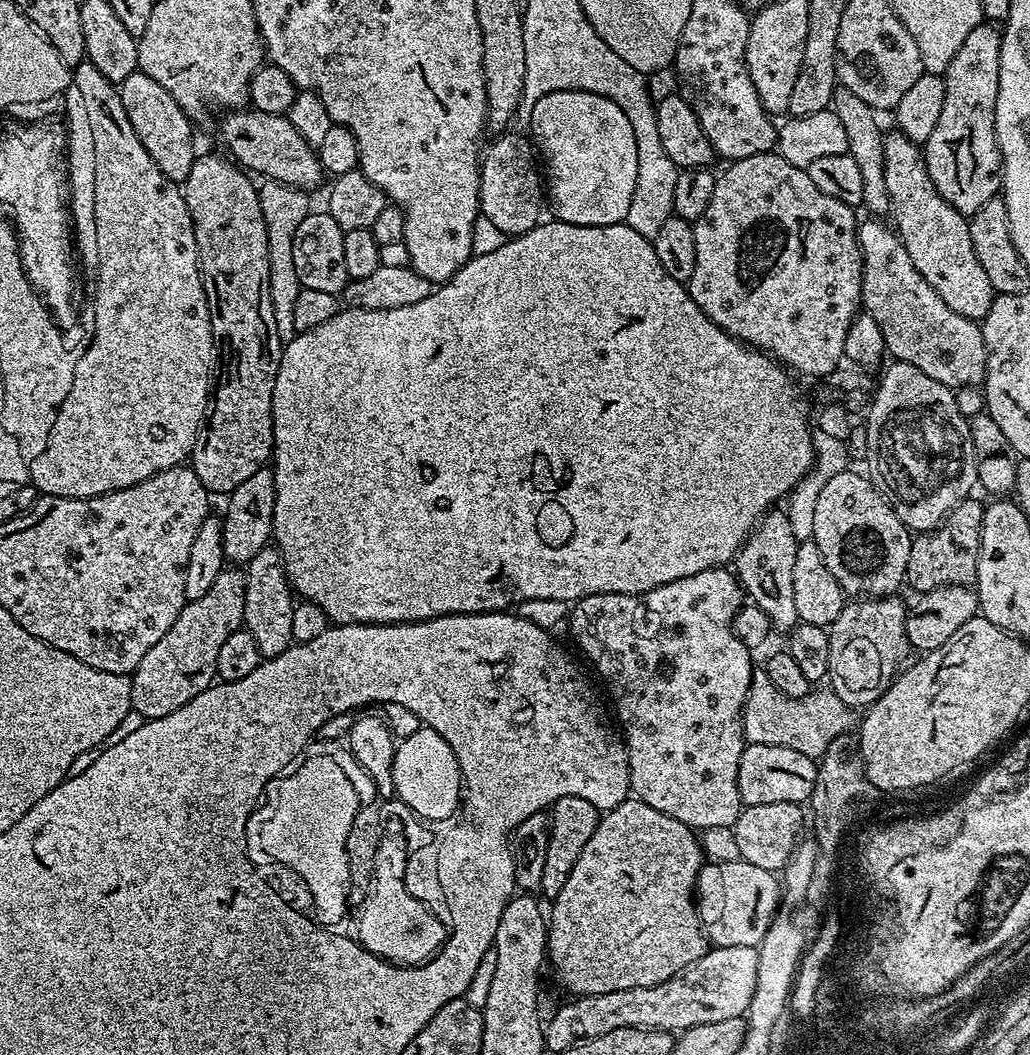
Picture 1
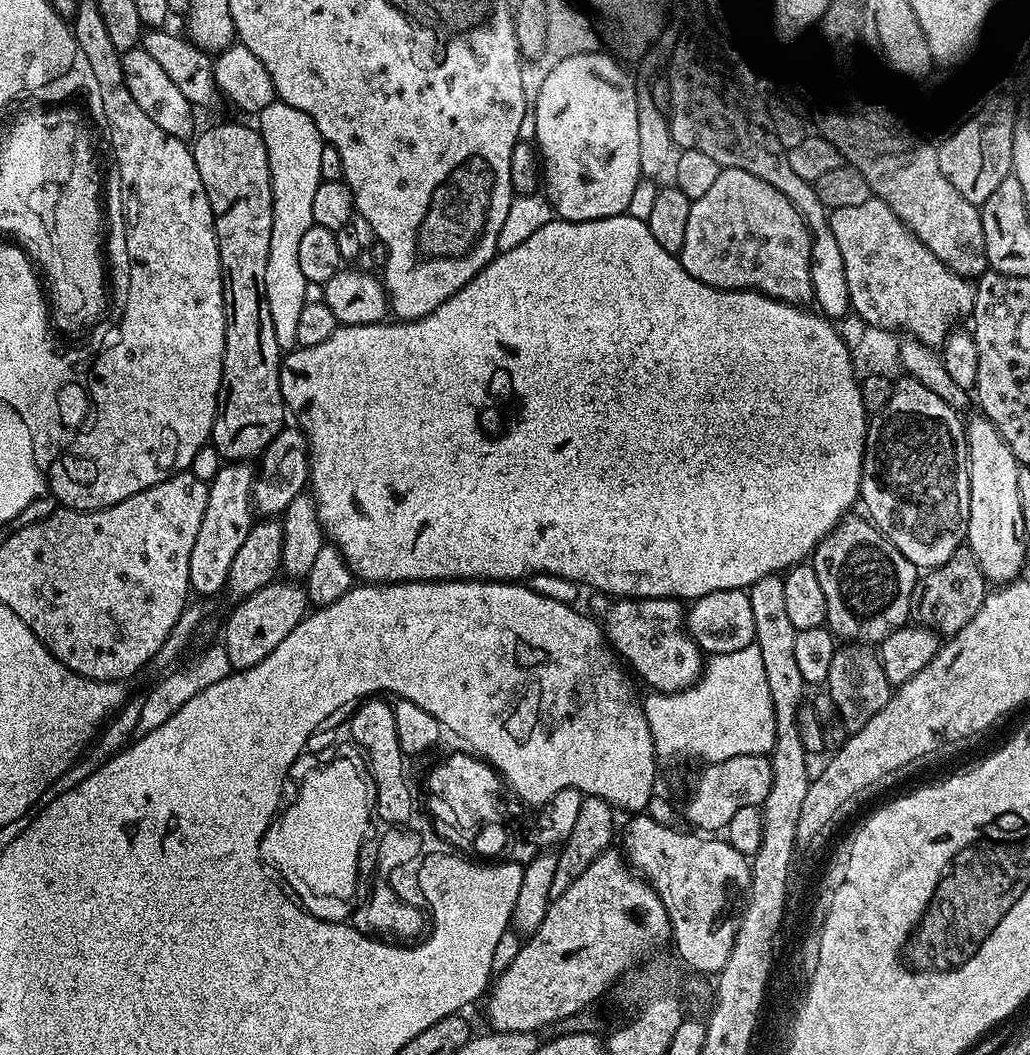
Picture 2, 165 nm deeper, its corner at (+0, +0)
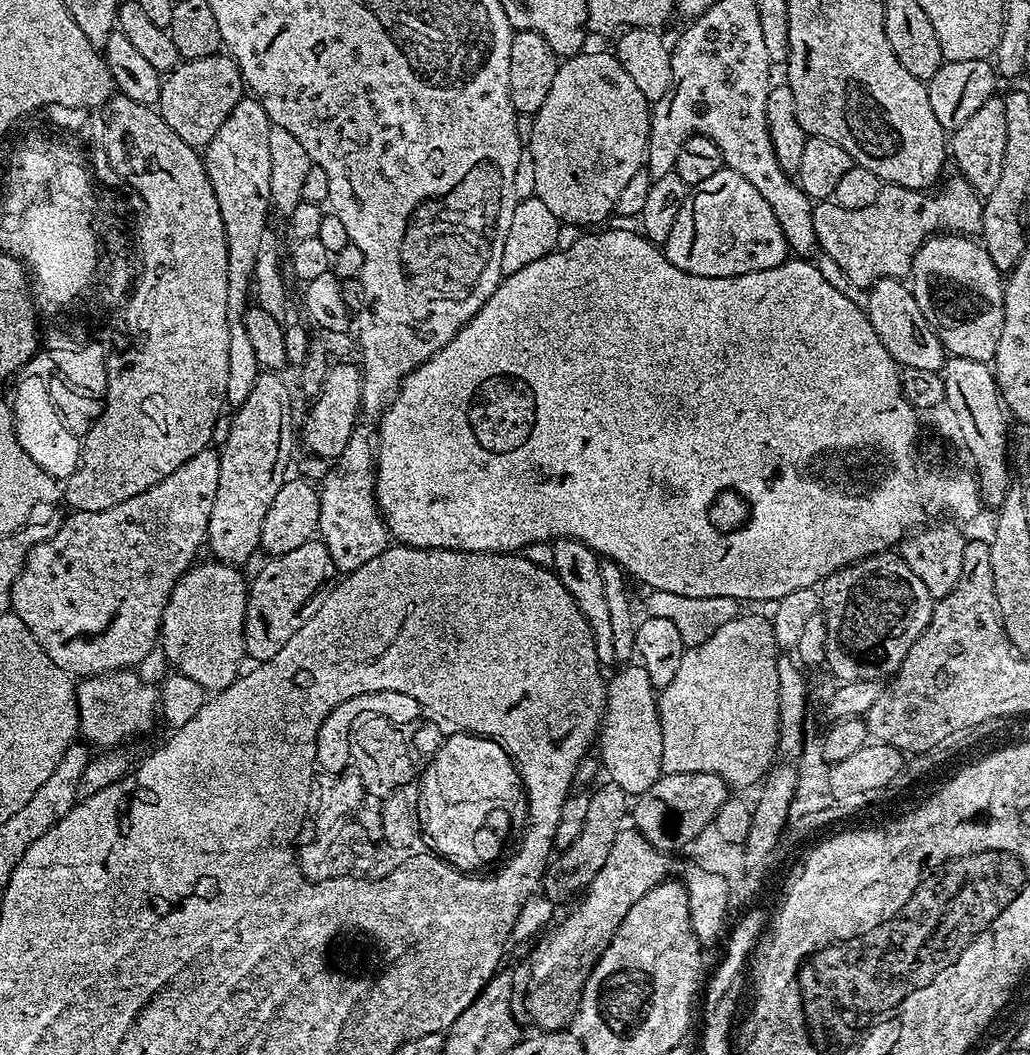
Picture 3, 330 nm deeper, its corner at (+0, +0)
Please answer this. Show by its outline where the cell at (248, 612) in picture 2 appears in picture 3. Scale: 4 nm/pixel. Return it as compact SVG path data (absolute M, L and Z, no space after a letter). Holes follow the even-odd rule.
M318 538L307 540L290 554L273 556L265 570L248 586L244 619L244 650L249 661L274 658L326 602L338 583L338 573L330 558L330 550Z

